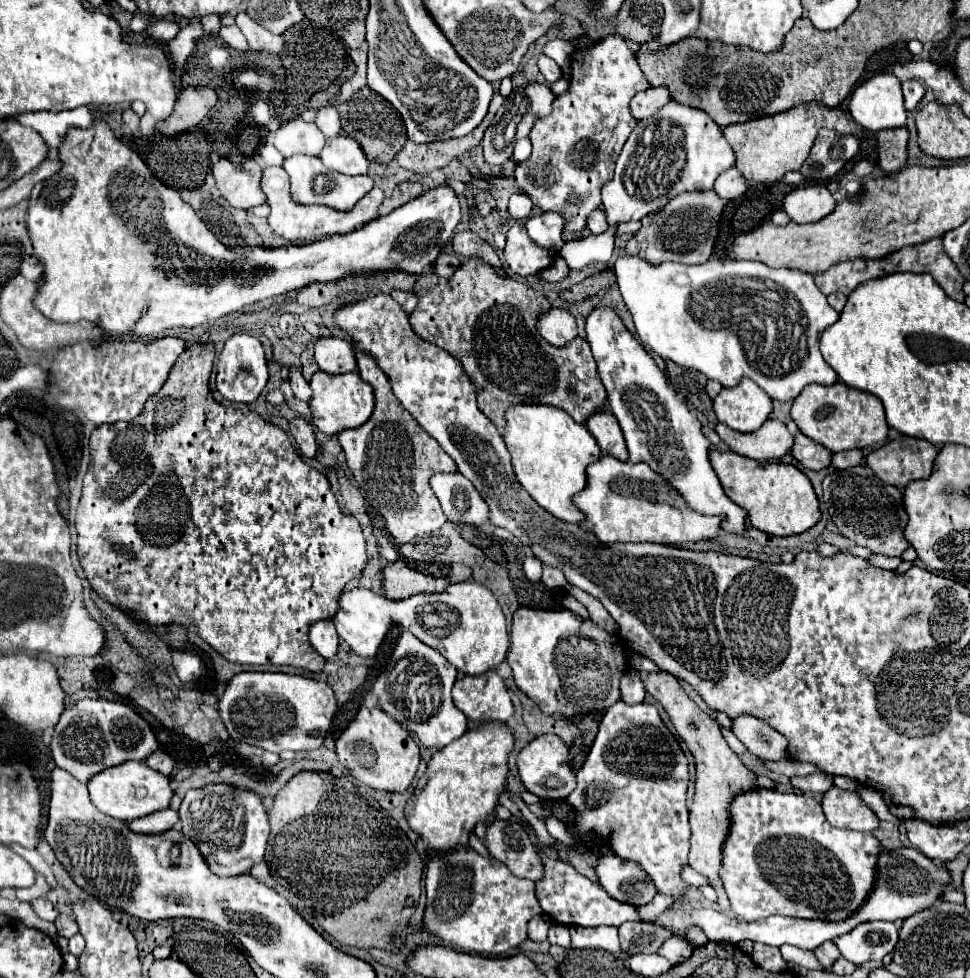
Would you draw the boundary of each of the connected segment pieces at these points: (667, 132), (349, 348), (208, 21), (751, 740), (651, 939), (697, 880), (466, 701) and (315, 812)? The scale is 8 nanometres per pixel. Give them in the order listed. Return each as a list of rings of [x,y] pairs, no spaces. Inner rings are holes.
[[[669,101],[653,117],[641,119],[629,135],[613,179],[601,187],[603,201],[609,201],[609,225],[643,219],[663,209],[675,195],[683,191],[713,189],[715,179],[733,167],[735,153],[727,145],[719,125],[701,109]]]
[[[319,337],[315,343],[315,361],[325,373],[351,373],[357,369],[353,345],[339,337]]]
[[[205,15],[205,17],[201,17],[201,25],[203,25],[205,35],[217,35],[219,29],[221,29],[219,15]]]
[[[737,717],[733,719],[733,733],[747,745],[747,749],[765,761],[779,761],[787,755],[787,739],[779,737],[769,725],[763,721],[755,721],[755,717]]]
[[[623,923],[619,927],[619,941],[621,947],[629,953],[657,953],[665,939],[671,937],[671,931],[659,929],[651,923]]]
[[[685,865],[681,873],[683,873],[683,875],[681,875],[681,877],[683,877],[683,881],[685,881],[688,885],[710,885],[708,879],[703,875],[699,875],[699,873],[697,873],[691,865]]]
[[[491,669],[489,673],[455,681],[453,701],[471,721],[507,721],[513,715],[513,703],[503,679]]]
[[[303,771],[297,773],[275,797],[275,805],[269,813],[269,823],[271,823],[271,835],[269,835],[269,843],[267,843],[267,853],[265,853],[265,863],[271,871],[271,875],[277,879],[277,883],[281,887],[289,887],[295,895],[299,895],[301,899],[305,899],[305,905],[313,911],[317,923],[341,945],[349,945],[349,947],[359,947],[359,949],[371,949],[371,947],[379,947],[379,949],[387,949],[387,951],[397,951],[401,949],[401,943],[397,945],[395,941],[401,939],[401,933],[405,933],[405,925],[409,923],[409,919],[415,913],[417,901],[419,901],[419,893],[421,893],[421,875],[423,875],[423,859],[419,855],[419,851],[413,847],[413,843],[409,841],[407,833],[399,827],[399,823],[377,803],[377,799],[371,795],[369,789],[351,783],[347,779],[339,779],[333,777],[331,773],[313,773],[313,771]],[[391,933],[397,935],[397,939],[391,939]]]

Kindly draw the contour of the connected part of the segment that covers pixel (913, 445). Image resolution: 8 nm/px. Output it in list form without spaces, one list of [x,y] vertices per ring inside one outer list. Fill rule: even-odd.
[[[903,437],[871,451],[865,463],[881,481],[903,489],[911,481],[927,479],[931,475],[935,457],[937,449],[933,443],[915,437]]]

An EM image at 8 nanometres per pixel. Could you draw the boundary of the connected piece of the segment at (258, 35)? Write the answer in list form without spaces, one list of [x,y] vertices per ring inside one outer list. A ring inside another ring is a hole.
[[[237,13],[235,23],[243,31],[243,35],[247,37],[247,43],[253,51],[269,51],[269,53],[283,51],[283,39],[279,35],[273,35],[267,29],[263,29],[247,13]]]

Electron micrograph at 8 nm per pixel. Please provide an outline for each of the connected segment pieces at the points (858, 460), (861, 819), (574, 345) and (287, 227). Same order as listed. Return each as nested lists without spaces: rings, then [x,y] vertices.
[[[851,449],[843,453],[833,453],[833,467],[835,469],[851,469],[863,463],[863,451],[861,449]]]
[[[831,787],[823,795],[823,811],[827,821],[839,829],[873,831],[879,825],[879,817],[863,803],[855,791],[843,791]]]
[[[471,257],[463,261],[451,281],[427,273],[417,281],[415,293],[419,293],[419,305],[409,315],[413,331],[461,361],[477,385],[479,409],[497,429],[507,425],[505,411],[521,403],[563,409],[581,425],[605,405],[607,395],[595,373],[595,359],[587,341],[575,337],[563,347],[547,343],[537,333],[537,319],[551,309],[551,303],[527,283],[509,275],[501,277],[487,261]]]
[[[267,167],[263,169],[263,181],[261,189],[267,195],[267,203],[271,207],[269,215],[269,227],[285,237],[289,243],[311,243],[329,235],[345,235],[351,233],[353,229],[363,227],[365,223],[373,221],[379,217],[379,205],[383,203],[383,191],[379,187],[373,187],[363,201],[359,201],[351,211],[335,211],[327,205],[301,205],[295,203],[289,195],[289,177],[281,167]]]

